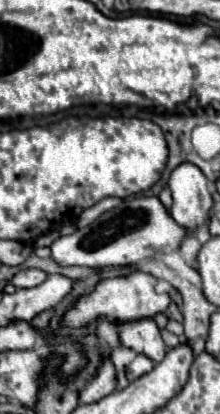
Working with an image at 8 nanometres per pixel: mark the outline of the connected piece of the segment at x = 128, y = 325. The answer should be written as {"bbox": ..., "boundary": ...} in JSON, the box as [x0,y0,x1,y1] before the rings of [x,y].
{"bbox":[118,318,166,362],"boundary":[[[142,318],[142,320],[134,320],[134,322],[120,322],[118,334],[120,334],[122,346],[148,356],[154,362],[160,362],[166,354],[166,346],[160,336],[160,328],[156,326],[156,322],[152,318]]]}

